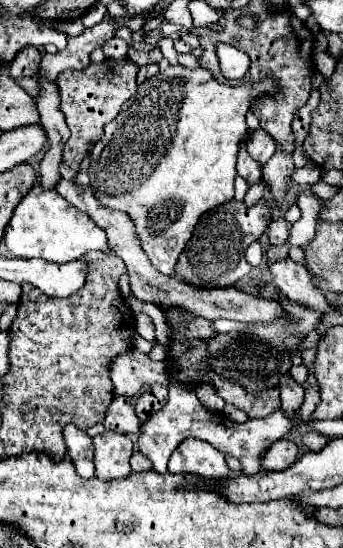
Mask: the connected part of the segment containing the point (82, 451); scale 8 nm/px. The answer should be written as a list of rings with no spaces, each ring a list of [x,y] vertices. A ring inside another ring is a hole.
[[[68,425],[64,429],[64,439],[68,445],[68,455],[76,467],[76,473],[82,479],[90,479],[94,477],[94,447],[92,447],[92,439],[86,435],[86,431]]]

